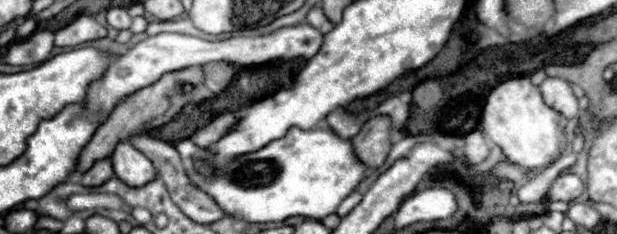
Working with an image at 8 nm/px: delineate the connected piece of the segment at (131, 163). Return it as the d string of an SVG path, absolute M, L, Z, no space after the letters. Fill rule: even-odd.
M120 141L112 153L114 173L126 185L146 185L156 177L156 169L144 153L140 153L130 141Z

